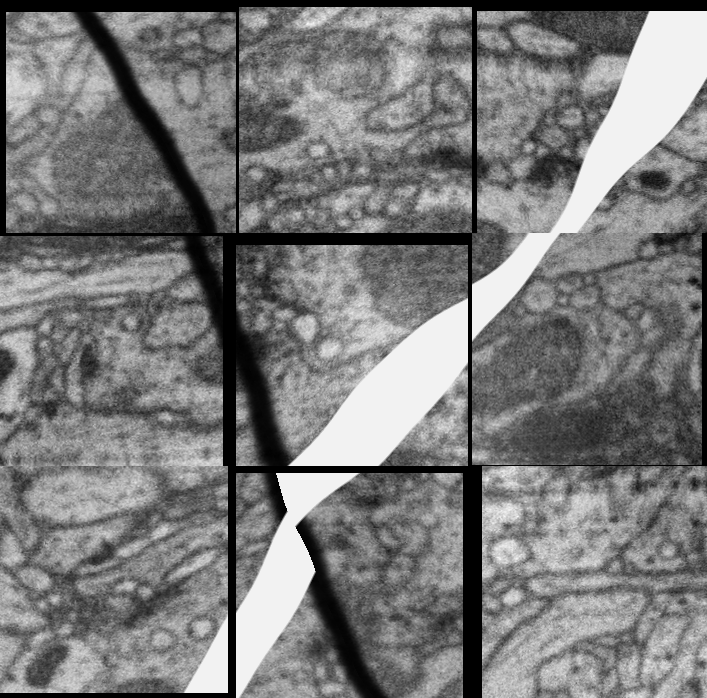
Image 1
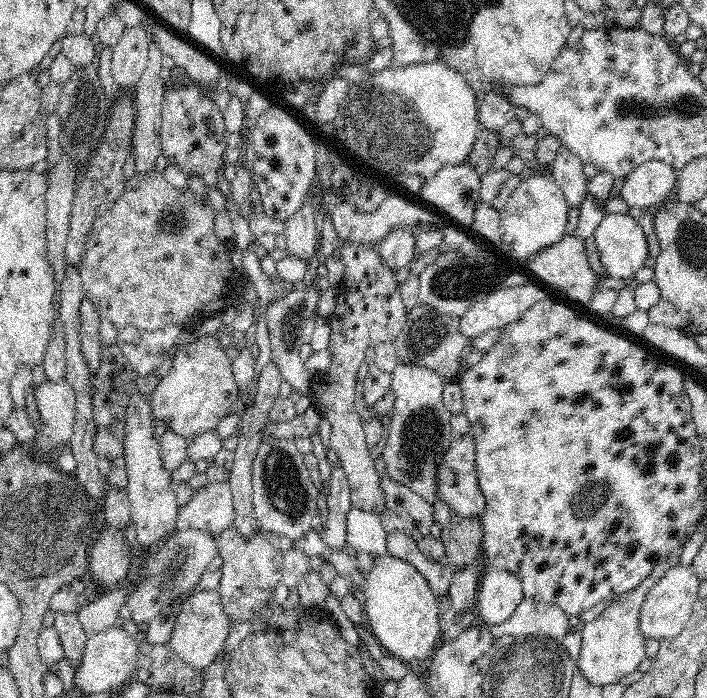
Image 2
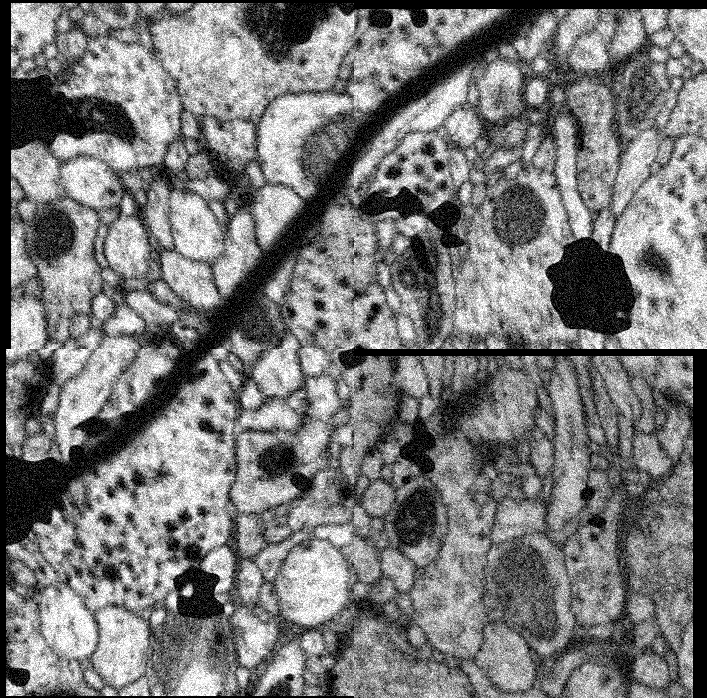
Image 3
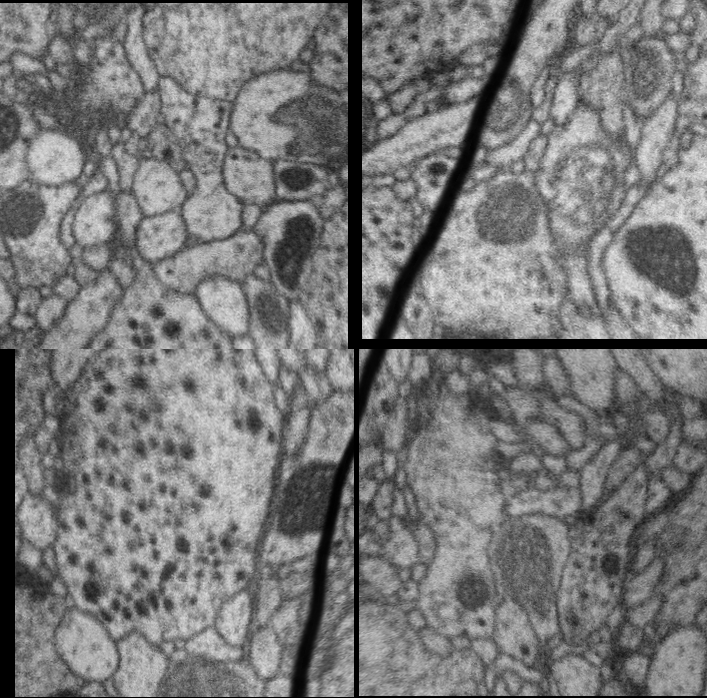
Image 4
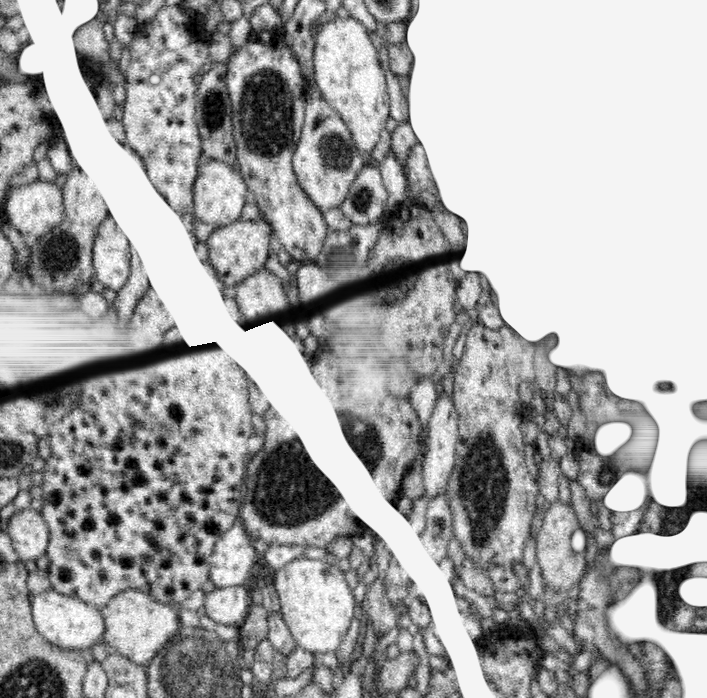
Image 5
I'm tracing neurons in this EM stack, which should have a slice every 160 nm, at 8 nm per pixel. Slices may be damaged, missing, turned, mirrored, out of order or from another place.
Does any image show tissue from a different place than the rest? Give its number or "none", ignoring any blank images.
1

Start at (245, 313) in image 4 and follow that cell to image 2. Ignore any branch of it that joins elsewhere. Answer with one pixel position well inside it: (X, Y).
(498, 310)

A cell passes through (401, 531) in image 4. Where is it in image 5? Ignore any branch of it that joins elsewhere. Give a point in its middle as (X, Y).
(441, 459)

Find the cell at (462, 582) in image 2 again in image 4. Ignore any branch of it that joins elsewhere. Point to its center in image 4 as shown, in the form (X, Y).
(265, 653)

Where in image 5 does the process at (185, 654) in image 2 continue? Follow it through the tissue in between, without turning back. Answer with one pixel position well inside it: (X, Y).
(560, 547)

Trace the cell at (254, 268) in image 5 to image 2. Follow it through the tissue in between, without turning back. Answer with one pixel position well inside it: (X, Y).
(562, 265)

